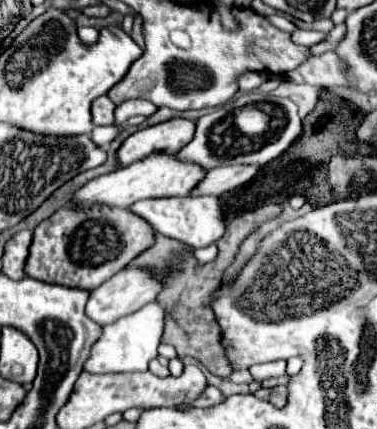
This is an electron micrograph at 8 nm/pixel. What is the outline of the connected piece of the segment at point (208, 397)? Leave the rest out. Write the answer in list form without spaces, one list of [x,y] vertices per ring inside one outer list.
[[[208,385],[206,391],[204,391],[204,397],[198,397],[194,403],[190,403],[188,409],[192,409],[192,407],[210,407],[210,405],[216,405],[220,401],[224,401],[224,395],[216,387]]]

